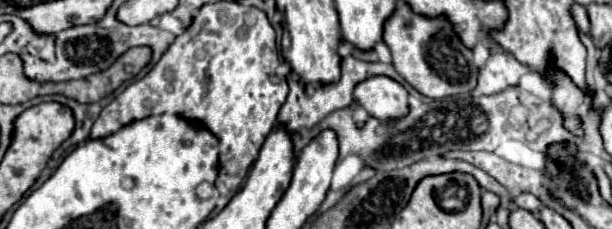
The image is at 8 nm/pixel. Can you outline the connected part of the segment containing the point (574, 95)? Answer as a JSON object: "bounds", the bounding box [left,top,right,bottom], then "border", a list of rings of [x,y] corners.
{"bounds":[544,69,584,137],"border":[[[546,69],[544,71],[544,77],[552,83],[552,95],[554,95],[554,105],[558,107],[558,111],[562,113],[564,117],[564,127],[572,133],[572,135],[578,135],[582,137],[584,131],[582,131],[582,121],[576,113],[578,105],[582,105],[582,89],[576,87],[572,83],[572,79],[560,71],[560,69]]]}

